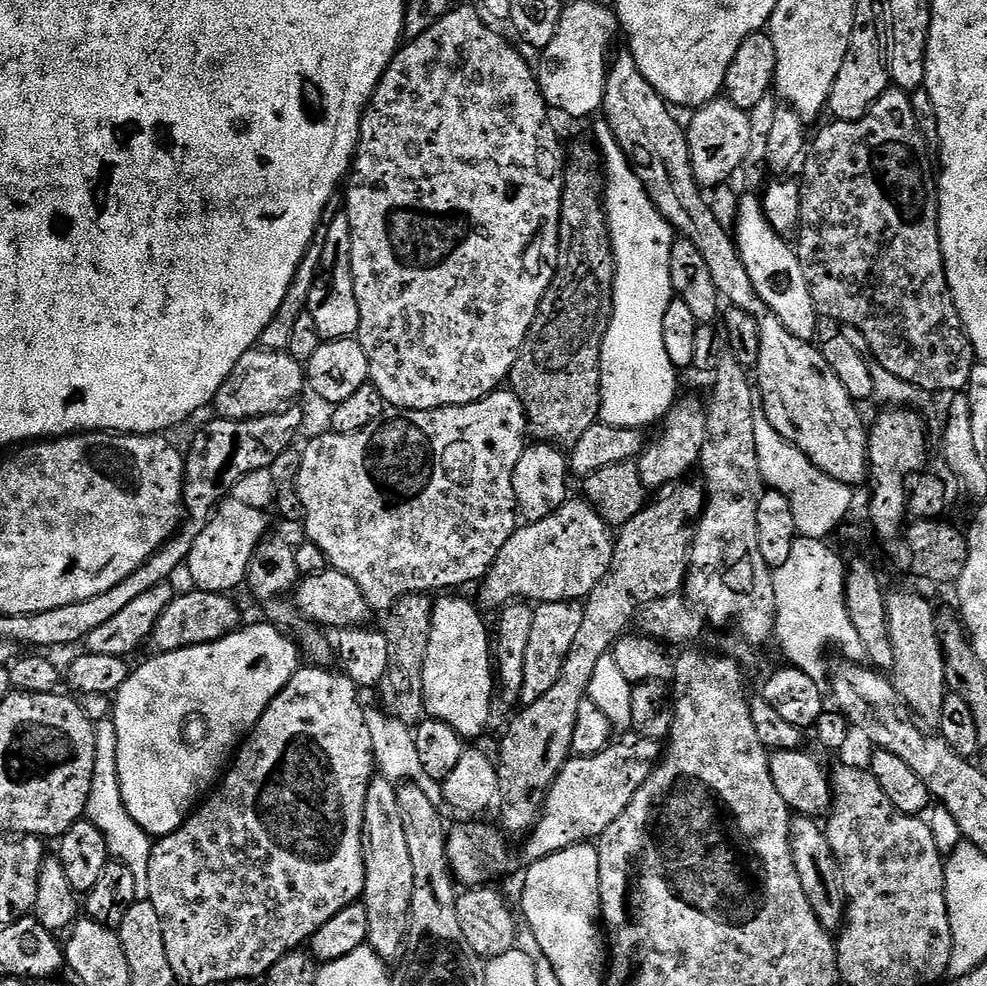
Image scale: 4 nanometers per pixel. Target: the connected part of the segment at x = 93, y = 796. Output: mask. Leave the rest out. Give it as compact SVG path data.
M111 718L95 721L96 737L94 738L94 778L90 782L90 798L86 818L102 830L102 838L106 838L108 855L113 861L125 864L134 874L134 886L137 897L148 895L148 871L150 870L150 854L153 837L148 835L134 818L130 818L130 810L122 802L122 790L118 782L118 730Z

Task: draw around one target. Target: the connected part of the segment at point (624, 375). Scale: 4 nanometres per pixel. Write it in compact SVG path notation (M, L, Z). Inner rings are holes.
M600 122L597 126L596 140L602 157L604 212L608 215L608 233L612 239L612 257L616 263L616 277L612 280L612 317L604 341L600 344L600 420L615 428L644 430L647 424L659 425L665 414L672 409L672 403L678 399L678 370L670 362L666 346L662 346L662 318L666 318L666 306L670 306L674 298L670 282L674 229L665 222L648 197L648 191L636 177L636 171L628 164L626 154L618 146L607 123Z

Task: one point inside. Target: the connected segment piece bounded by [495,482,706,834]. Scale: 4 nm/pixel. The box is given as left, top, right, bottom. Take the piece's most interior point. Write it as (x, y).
(649, 560)

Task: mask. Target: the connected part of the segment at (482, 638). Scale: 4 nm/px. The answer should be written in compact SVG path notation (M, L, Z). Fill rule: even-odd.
M444 594L432 605L430 622L430 646L426 646L426 666L422 670L424 710L431 719L446 722L465 741L476 739L488 728L492 716L492 684L494 688L494 652L490 647L490 628L480 617L481 609L475 603L463 600L460 594Z

